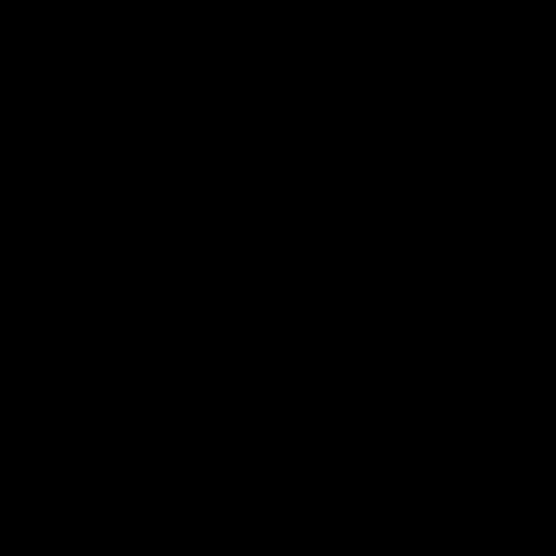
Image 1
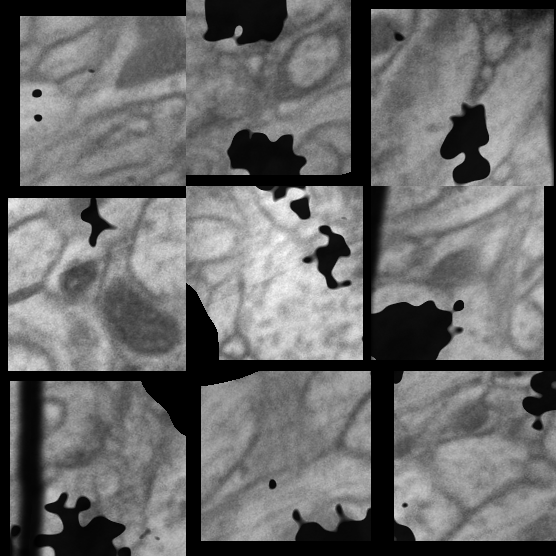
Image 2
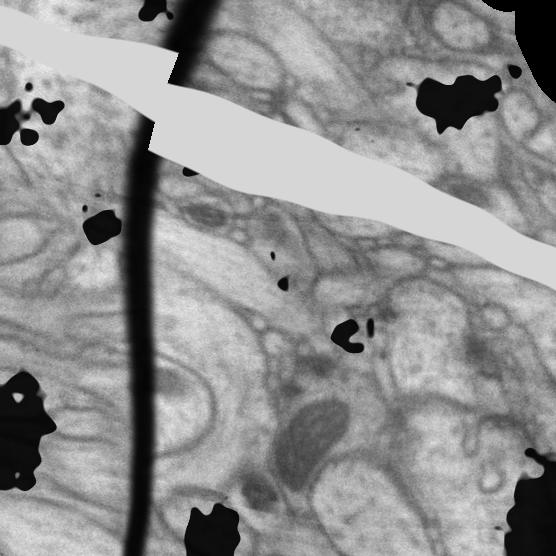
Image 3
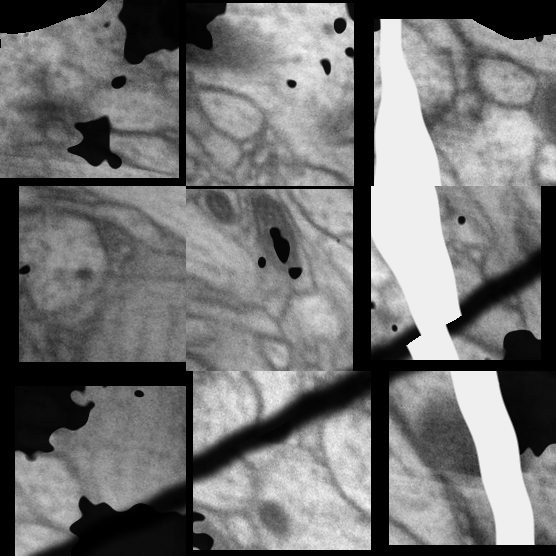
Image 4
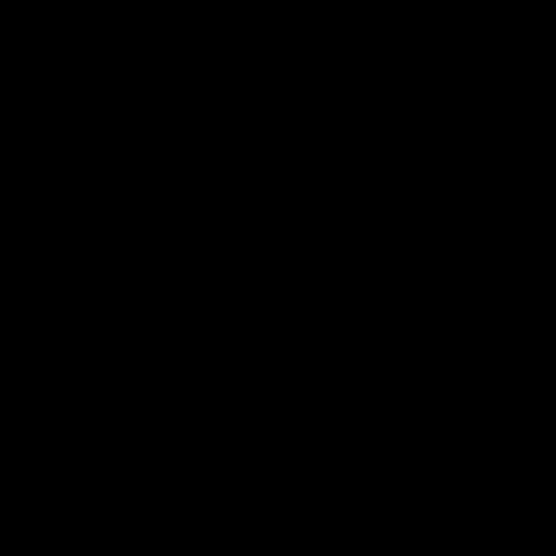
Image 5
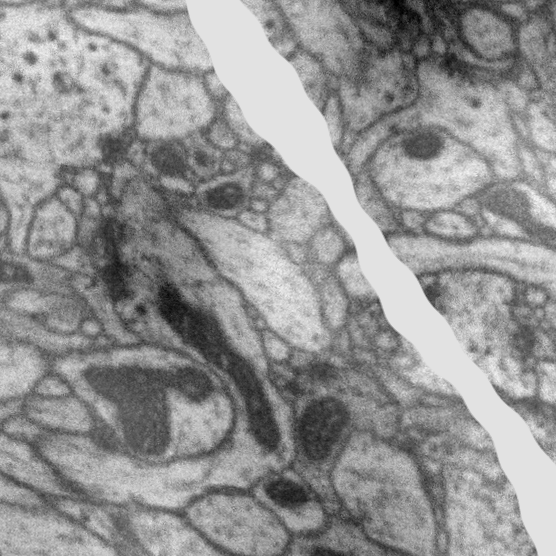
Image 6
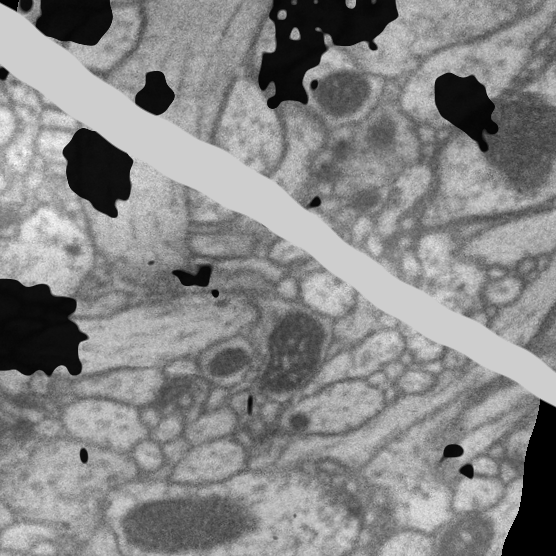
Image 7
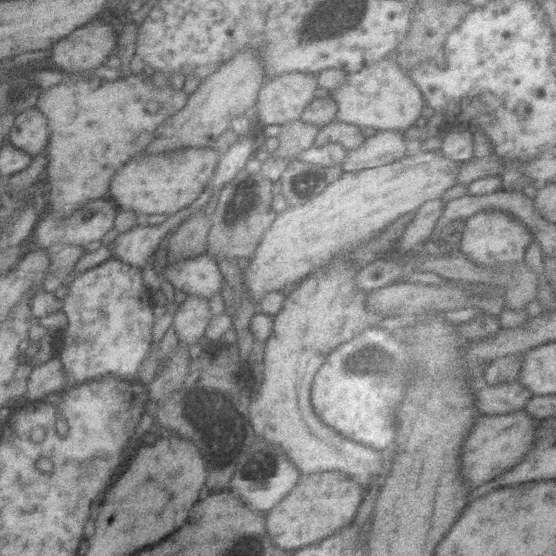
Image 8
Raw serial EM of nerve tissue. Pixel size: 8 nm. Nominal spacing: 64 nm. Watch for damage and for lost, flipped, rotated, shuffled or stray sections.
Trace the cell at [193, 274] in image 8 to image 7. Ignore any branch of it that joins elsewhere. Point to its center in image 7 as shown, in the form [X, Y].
[332, 293]

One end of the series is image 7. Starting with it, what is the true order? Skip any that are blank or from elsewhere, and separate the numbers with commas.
7, 4, 8, 3, 2, 6

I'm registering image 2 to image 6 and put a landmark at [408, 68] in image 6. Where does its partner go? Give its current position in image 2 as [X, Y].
[209, 50]

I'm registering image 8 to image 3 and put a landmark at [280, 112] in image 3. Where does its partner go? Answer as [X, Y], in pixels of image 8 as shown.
[260, 146]

